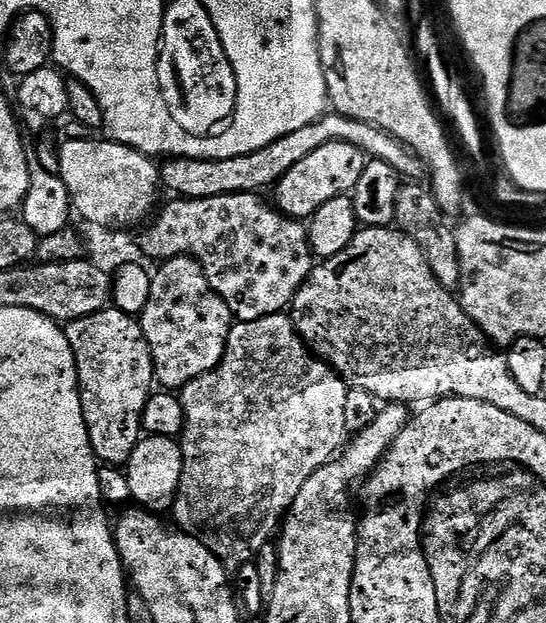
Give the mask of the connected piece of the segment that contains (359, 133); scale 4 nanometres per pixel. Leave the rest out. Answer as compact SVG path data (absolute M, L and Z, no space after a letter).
M326 112L319 120L307 124L296 132L287 132L287 136L279 136L275 144L267 144L267 148L259 148L243 156L230 158L174 158L160 163L160 185L170 190L173 196L184 200L186 198L210 198L211 196L227 196L228 194L257 194L268 188L276 187L277 182L299 160L311 156L315 148L323 148L328 142L346 142L355 144L370 159L378 158L391 168L395 168L398 175L409 180L417 180L423 174L423 163L412 150L409 150L399 140L395 140L387 132L375 128L371 124L363 124L359 120L351 120L347 116L336 112Z

